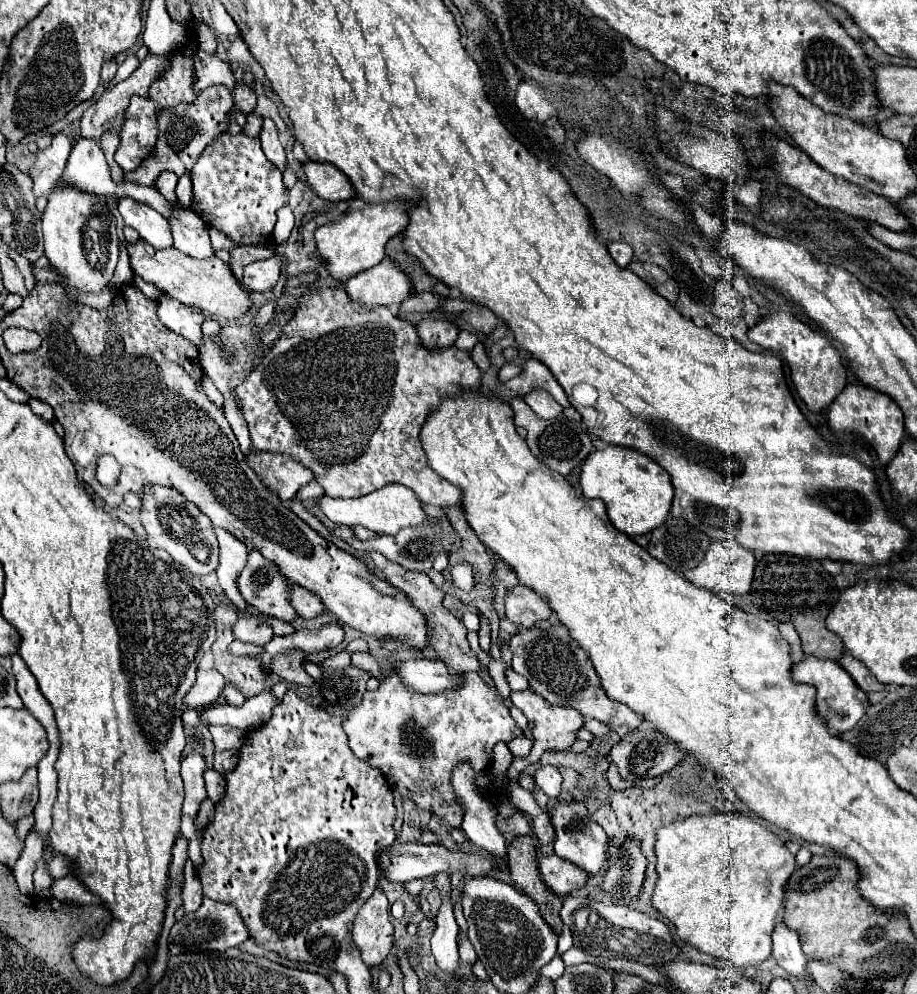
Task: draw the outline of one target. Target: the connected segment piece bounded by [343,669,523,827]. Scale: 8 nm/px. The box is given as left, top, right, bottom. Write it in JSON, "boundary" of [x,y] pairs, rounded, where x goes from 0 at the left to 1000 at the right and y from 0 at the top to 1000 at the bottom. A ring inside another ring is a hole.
{"boundary":[[[424,673],[420,677],[420,683],[413,687],[413,691],[409,695],[398,695],[394,709],[376,721],[374,731],[381,741],[381,752],[391,764],[402,768],[405,772],[411,772],[422,782],[424,790],[431,796],[435,796],[437,800],[466,802],[466,816],[485,824],[492,832],[501,832],[503,824],[505,824],[505,812],[492,792],[492,776],[496,774],[496,770],[503,764],[505,764],[505,768],[514,768],[514,772],[518,774],[520,792],[522,792],[525,800],[531,806],[542,810],[544,806],[553,804],[553,794],[540,790],[542,782],[538,778],[538,752],[544,745],[555,747],[557,743],[570,739],[570,735],[557,723],[555,713],[549,707],[549,701],[544,699],[542,691],[531,689],[520,677],[507,679],[507,691],[501,697],[455,697],[439,689],[439,685],[431,673]],[[439,772],[461,772],[461,798],[448,798],[448,794],[453,794],[457,790],[442,790],[442,788],[450,788],[450,786],[442,786],[442,782],[448,782],[448,780],[442,780]]]}

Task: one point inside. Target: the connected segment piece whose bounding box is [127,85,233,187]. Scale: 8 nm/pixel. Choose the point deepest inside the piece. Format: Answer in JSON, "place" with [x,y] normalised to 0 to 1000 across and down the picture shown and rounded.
{"place":[194,146]}

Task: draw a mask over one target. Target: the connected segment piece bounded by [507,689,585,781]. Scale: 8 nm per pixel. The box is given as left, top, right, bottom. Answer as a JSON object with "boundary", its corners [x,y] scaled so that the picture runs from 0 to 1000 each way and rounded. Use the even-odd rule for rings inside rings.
{"boundary":[[[579,693],[575,695],[566,695],[566,697],[557,697],[557,705],[562,711],[566,711],[573,721],[583,729],[579,735],[581,735],[581,741],[583,741],[583,747],[581,747],[581,754],[577,758],[575,764],[559,764],[559,768],[555,770],[553,774],[553,782],[557,786],[564,786],[566,778],[579,770],[579,768],[586,768],[588,762],[594,758],[594,756],[601,756],[601,754],[607,754],[607,756],[618,756],[627,745],[629,745],[629,735],[636,731],[638,727],[638,721],[627,715],[625,711],[612,711],[612,709],[601,709],[599,705],[594,705],[592,701],[588,701],[586,697],[581,697]]]}

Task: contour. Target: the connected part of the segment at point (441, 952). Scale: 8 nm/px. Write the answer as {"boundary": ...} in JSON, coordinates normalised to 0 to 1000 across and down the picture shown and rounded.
{"boundary":[[[477,878],[474,882],[477,894],[481,900],[481,912],[474,921],[477,935],[470,941],[470,957],[474,961],[474,967],[479,975],[496,983],[501,973],[501,959],[498,959],[498,929],[494,923],[494,908],[492,908],[492,880],[490,878]]]}

